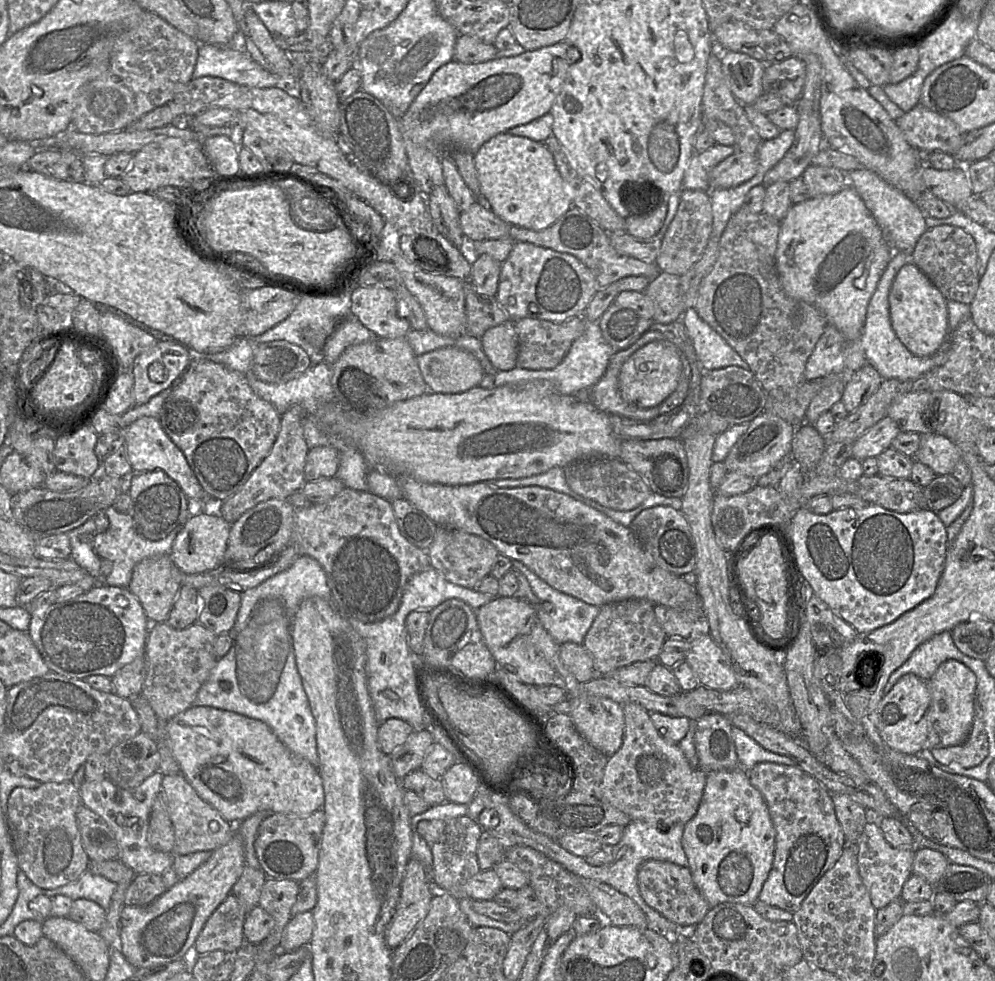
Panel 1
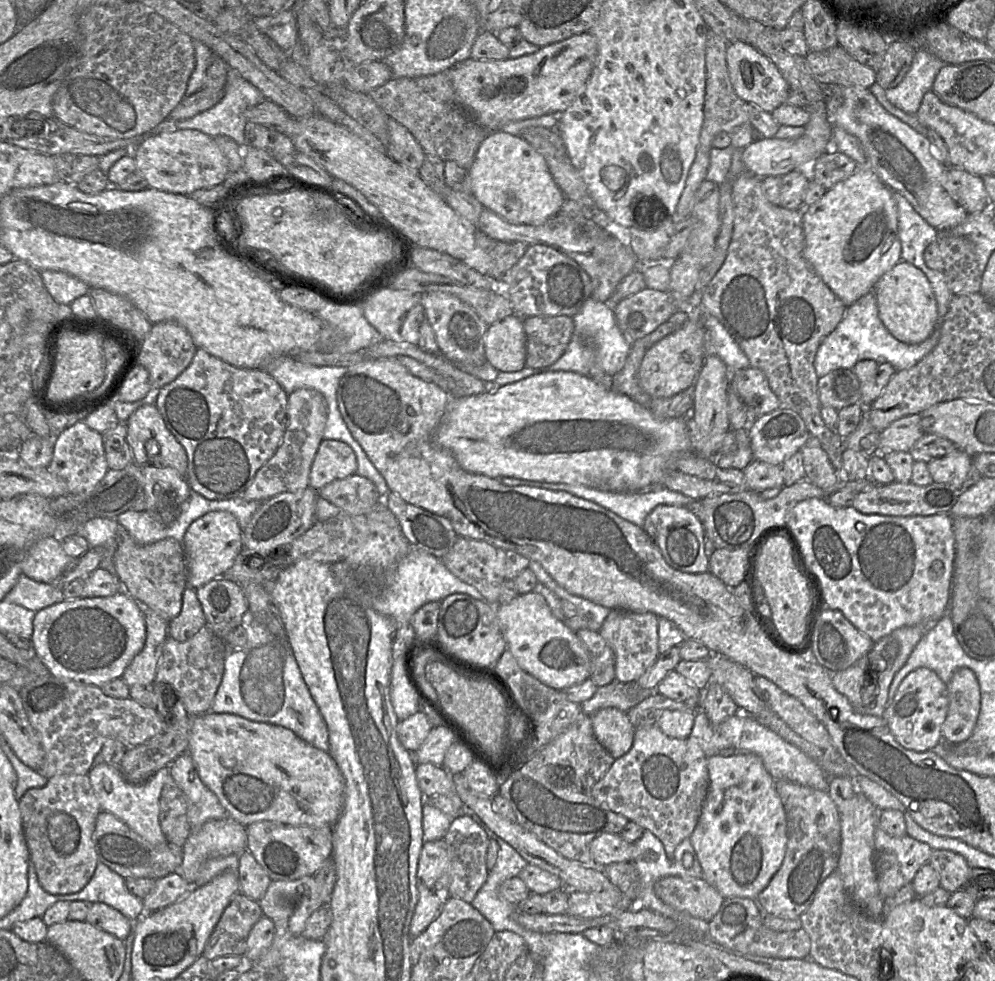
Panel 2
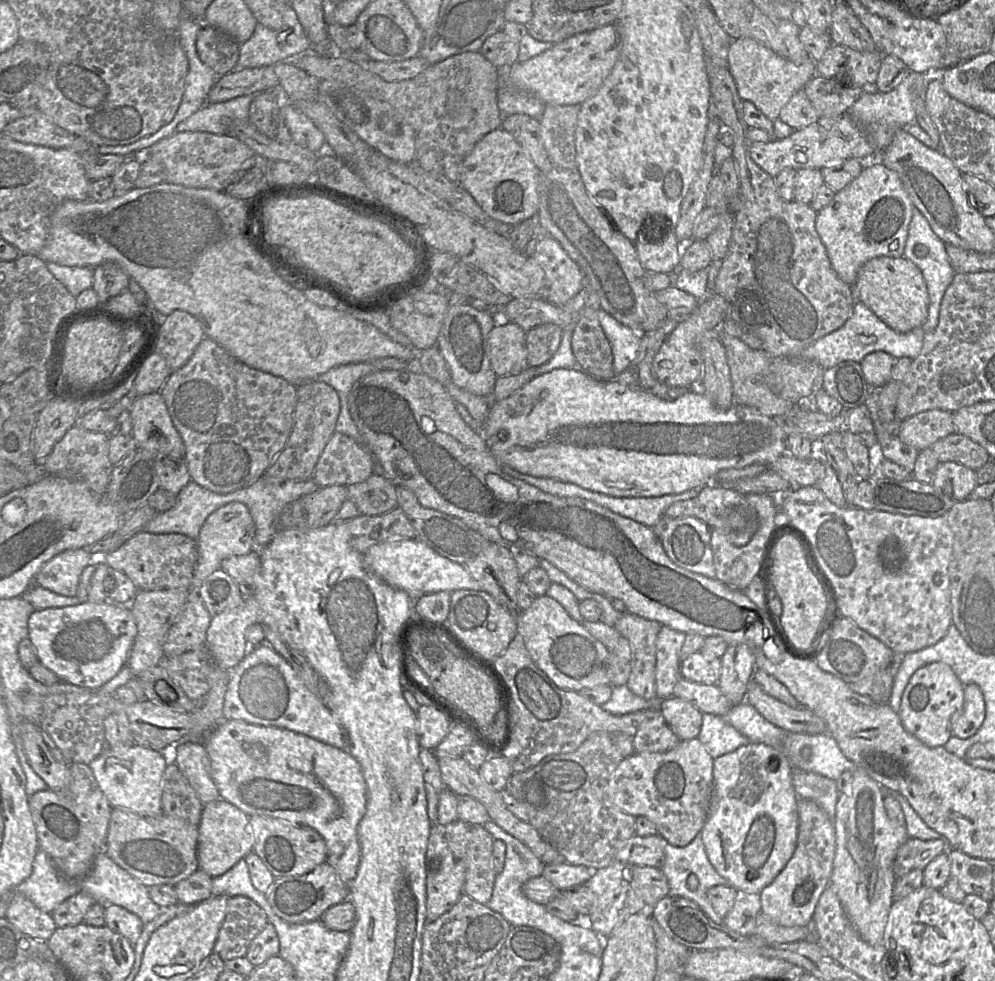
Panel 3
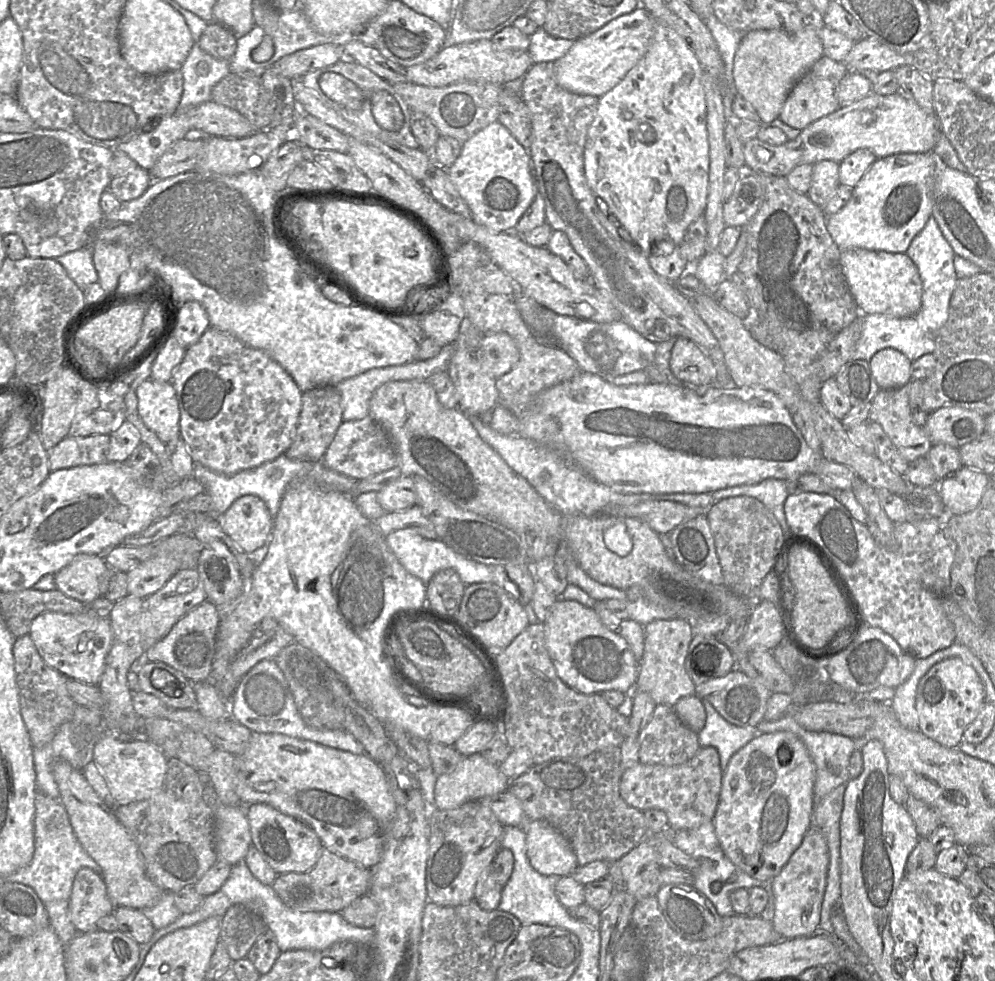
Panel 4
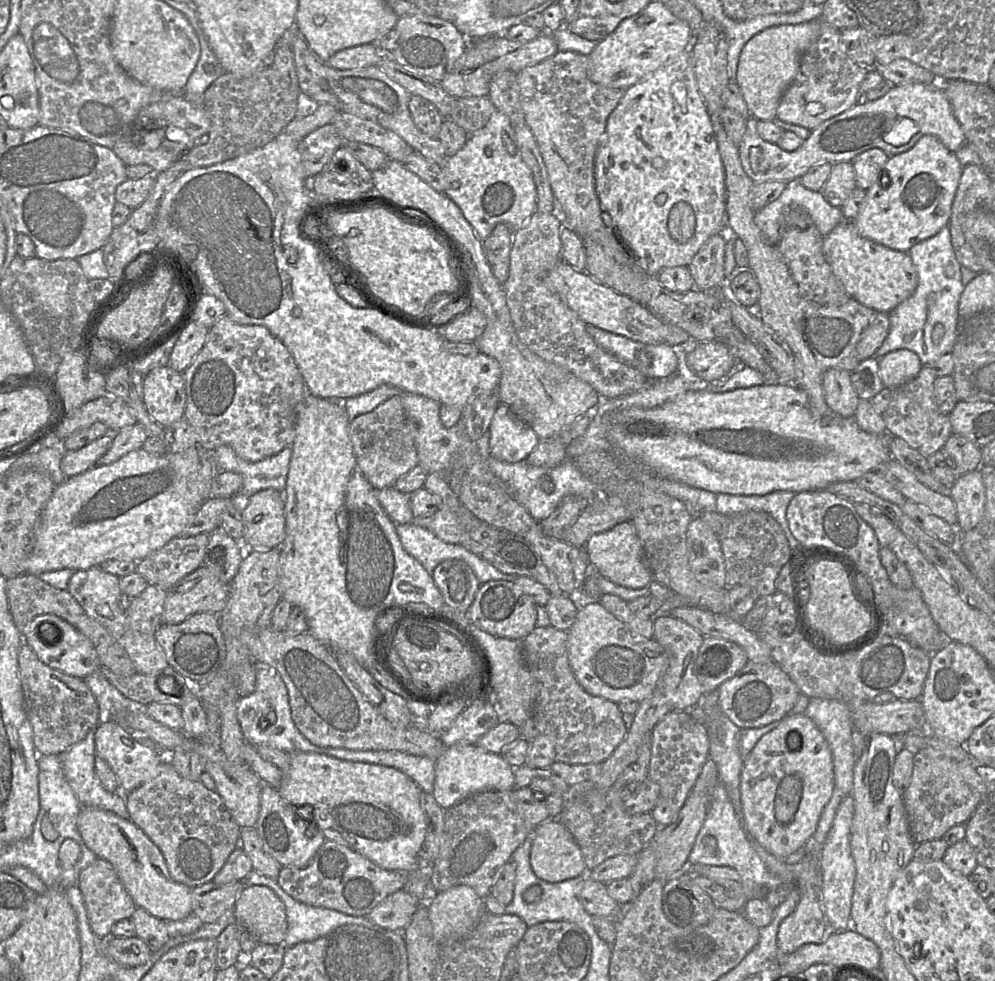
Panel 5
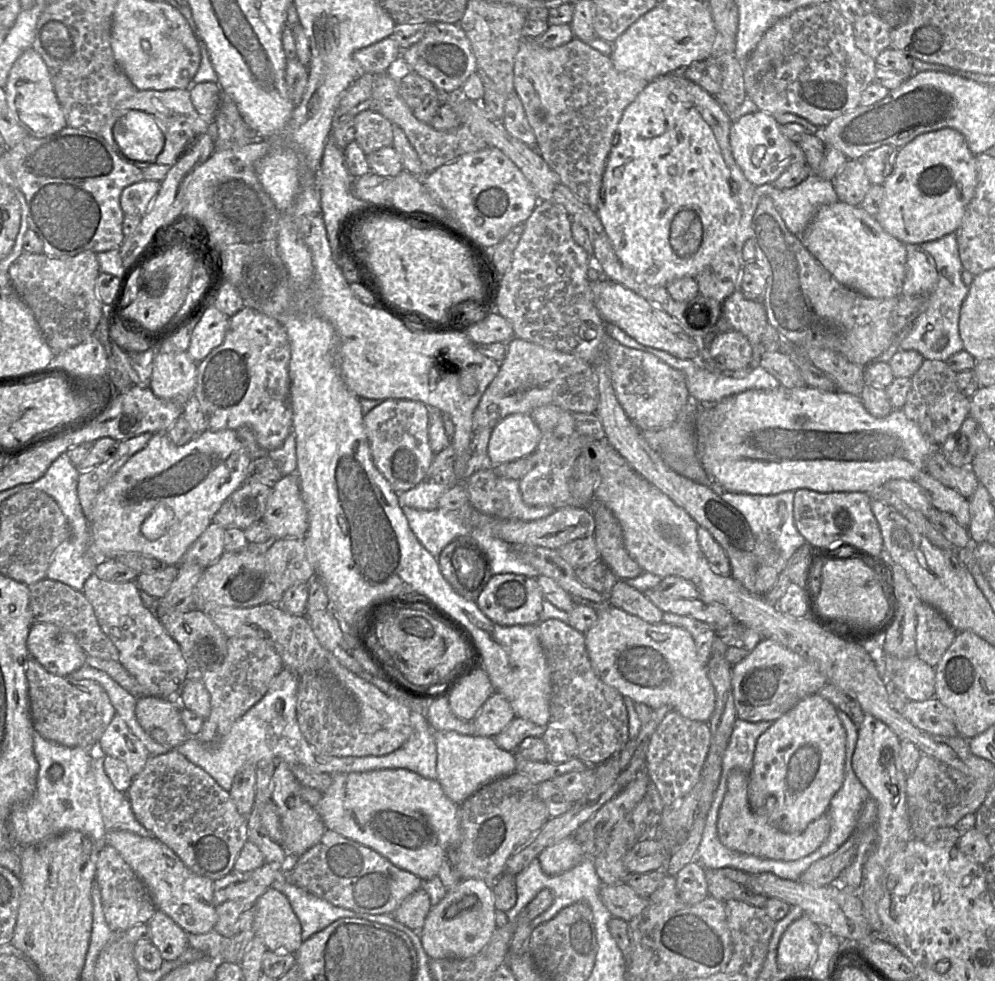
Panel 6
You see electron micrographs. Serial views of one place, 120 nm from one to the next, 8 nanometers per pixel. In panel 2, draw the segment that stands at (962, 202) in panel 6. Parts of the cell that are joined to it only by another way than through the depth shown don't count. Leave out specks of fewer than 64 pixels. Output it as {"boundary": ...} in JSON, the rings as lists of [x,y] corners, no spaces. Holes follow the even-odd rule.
{"boundary":[[[858,166],[854,174],[828,189],[812,205],[805,206],[802,226],[805,236],[803,257],[847,307],[871,292],[875,283],[901,260],[898,209],[893,190],[868,167]]]}

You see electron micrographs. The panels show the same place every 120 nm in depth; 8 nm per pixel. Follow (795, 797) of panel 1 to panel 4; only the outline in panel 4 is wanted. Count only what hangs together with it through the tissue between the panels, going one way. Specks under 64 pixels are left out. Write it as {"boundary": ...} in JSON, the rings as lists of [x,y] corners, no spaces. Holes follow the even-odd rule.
{"boundary":[[[812,827],[785,866],[765,884],[769,894],[774,897],[772,925],[781,939],[811,936],[819,931],[828,864],[829,852],[826,839],[817,828]]]}

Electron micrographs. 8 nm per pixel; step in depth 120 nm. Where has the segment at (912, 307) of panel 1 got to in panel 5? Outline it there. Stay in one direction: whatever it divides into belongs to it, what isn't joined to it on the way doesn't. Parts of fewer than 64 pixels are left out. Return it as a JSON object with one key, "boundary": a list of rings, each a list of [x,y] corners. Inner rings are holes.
{"boundary":[[[844,220],[825,235],[822,249],[833,273],[848,294],[876,312],[893,311],[916,290],[918,278],[911,256],[863,237],[852,221]]]}

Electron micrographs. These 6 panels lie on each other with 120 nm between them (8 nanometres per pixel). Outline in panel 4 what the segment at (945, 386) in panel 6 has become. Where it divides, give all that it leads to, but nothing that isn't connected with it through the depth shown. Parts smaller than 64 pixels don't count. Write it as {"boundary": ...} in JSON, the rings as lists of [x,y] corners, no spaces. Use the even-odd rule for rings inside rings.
{"boundary":[[[911,379],[898,388],[880,389],[871,401],[869,412],[869,420],[878,423],[883,428],[902,457],[910,463],[924,457],[933,446],[924,425],[913,421],[914,411],[920,410],[921,387],[920,380]]]}

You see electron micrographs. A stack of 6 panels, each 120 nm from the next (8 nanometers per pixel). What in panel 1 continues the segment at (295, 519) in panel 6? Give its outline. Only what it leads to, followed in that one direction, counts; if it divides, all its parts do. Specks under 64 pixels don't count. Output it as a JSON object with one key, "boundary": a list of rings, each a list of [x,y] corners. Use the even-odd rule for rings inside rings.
{"boundary":[[[200,512],[190,516],[177,534],[170,557],[176,567],[185,574],[198,574],[224,565],[231,524],[217,513]]]}

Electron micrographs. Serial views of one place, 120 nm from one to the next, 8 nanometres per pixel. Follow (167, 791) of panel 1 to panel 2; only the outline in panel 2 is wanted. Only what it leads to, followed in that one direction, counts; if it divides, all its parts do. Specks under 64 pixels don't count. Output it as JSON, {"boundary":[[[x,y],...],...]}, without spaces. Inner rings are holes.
{"boundary":[[[187,751],[172,761],[169,774],[185,795],[187,819],[192,831],[209,820],[221,819],[227,815],[217,796],[200,779]]]}

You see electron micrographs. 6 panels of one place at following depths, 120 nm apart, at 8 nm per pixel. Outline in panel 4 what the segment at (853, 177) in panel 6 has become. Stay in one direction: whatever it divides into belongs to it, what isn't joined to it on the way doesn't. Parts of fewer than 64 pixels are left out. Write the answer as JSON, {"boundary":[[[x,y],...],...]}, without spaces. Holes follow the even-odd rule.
{"boundary":[[[823,160],[813,165],[813,172],[807,196],[818,206],[824,206],[839,187],[839,163]]]}

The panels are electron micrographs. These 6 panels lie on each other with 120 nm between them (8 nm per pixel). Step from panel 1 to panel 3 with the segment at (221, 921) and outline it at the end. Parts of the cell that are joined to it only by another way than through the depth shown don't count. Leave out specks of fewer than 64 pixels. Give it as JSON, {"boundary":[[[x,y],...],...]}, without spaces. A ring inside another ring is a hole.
{"boundary":[[[245,896],[230,897],[213,952],[224,961],[244,957],[251,941],[267,923],[264,910],[256,902]]]}

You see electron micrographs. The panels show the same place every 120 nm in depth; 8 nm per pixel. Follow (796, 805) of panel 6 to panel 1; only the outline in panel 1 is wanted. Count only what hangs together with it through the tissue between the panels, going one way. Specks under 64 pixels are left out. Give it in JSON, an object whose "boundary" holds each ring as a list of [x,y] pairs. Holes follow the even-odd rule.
{"boundary":[[[746,769],[710,771],[698,810],[684,825],[682,846],[688,859],[693,881],[710,908],[730,902],[753,905],[772,868],[776,832],[761,793],[750,783]]]}

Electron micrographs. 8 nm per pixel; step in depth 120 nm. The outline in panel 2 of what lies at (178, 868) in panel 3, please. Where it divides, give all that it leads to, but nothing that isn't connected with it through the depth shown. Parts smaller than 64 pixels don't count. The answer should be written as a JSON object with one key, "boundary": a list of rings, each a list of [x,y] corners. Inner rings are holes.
{"boundary":[[[101,811],[98,814],[92,838],[98,861],[108,866],[124,879],[162,878],[176,872],[182,864],[183,847],[168,842],[164,845],[151,844],[108,811]]]}

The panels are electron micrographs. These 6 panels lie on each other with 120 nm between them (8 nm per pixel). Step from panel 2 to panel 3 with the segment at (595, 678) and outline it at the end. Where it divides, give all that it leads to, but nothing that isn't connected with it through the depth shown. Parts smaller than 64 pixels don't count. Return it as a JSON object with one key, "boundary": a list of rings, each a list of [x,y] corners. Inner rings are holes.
{"boundary":[[[584,620],[582,626],[598,641],[600,641],[610,654],[610,684],[613,686],[626,685],[631,668],[632,655],[629,641],[623,637],[614,626],[602,622]]]}

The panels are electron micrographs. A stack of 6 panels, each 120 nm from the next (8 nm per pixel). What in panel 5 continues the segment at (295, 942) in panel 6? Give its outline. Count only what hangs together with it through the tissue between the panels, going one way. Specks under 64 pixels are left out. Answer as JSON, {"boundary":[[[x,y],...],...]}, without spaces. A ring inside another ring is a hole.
{"boundary":[[[246,886],[234,906],[235,920],[259,944],[283,944],[287,933],[285,906],[266,886]]]}

